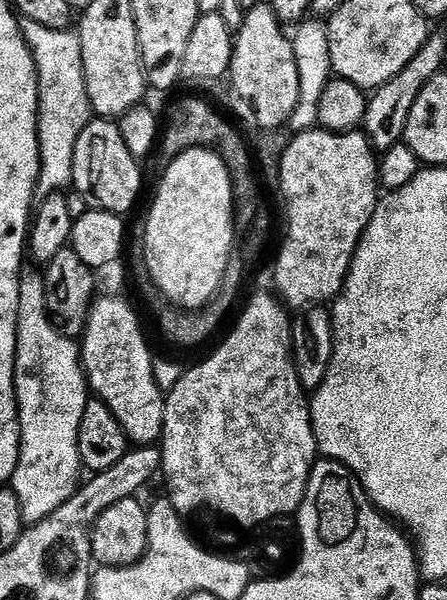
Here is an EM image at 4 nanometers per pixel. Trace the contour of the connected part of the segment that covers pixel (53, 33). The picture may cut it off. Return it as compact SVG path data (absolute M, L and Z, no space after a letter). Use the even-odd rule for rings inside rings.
M22 20L19 26L37 68L37 139L40 169L36 196L44 199L72 186L75 143L79 143L79 135L83 135L83 127L89 125L94 111L87 95L81 41L76 32L39 27L39 23L26 20Z

